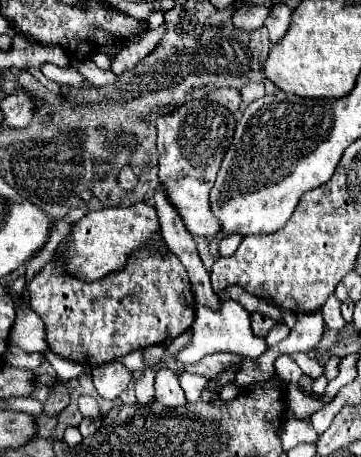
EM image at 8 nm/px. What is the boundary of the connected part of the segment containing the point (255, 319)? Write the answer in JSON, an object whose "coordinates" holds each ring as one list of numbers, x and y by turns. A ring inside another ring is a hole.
{"coordinates":[[253,313,253,317,251,317,251,329,253,329,253,333,257,333,257,335,261,333,263,339,273,329,273,325,275,325,275,321,271,317,263,315,263,313]]}

